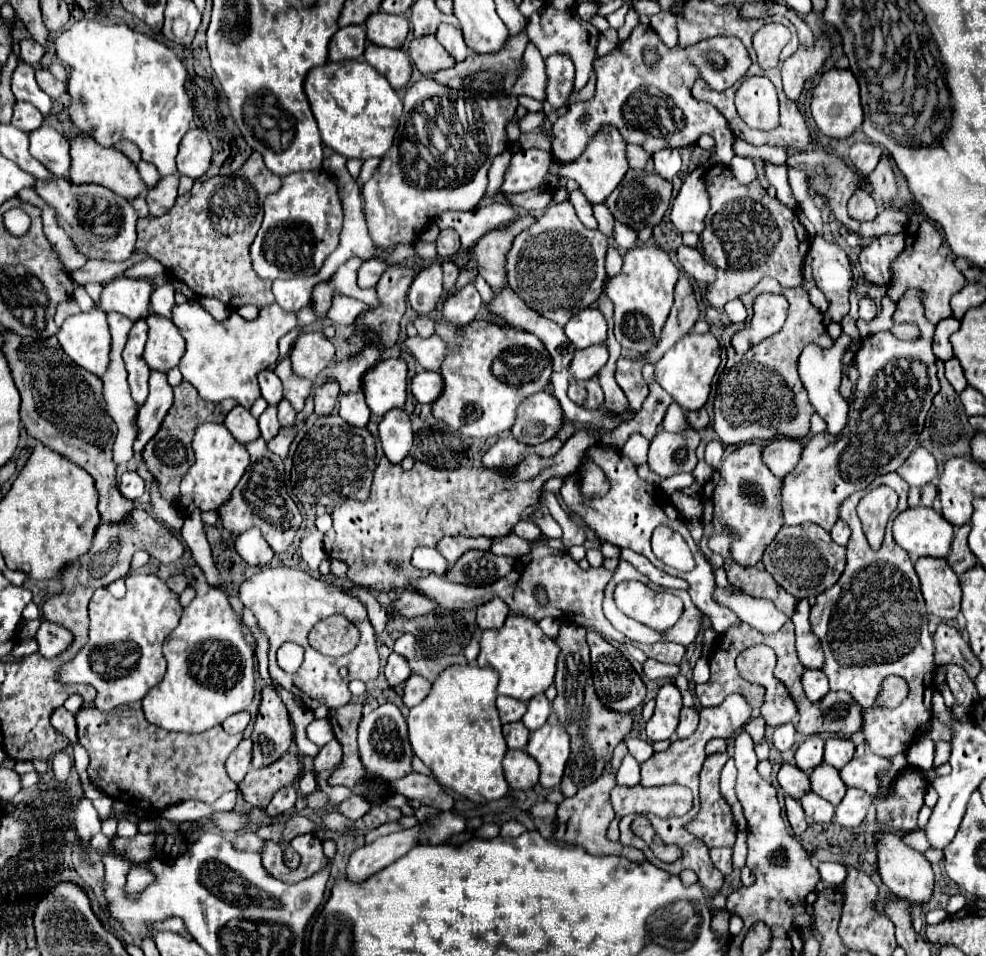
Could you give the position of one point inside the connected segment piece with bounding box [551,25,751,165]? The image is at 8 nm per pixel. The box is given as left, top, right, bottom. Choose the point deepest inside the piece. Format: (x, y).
(639, 101)

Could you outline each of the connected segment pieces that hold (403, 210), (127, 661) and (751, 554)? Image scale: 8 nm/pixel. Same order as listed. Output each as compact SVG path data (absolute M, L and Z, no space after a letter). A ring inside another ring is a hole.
M419 79L415 85L411 85L403 99L403 115L395 133L393 147L381 159L373 177L367 181L363 193L363 201L367 205L365 219L373 243L381 249L387 249L403 241L413 241L415 237L419 237L423 227L439 213L449 209L475 209L481 203L483 193L487 189L487 171L493 159L509 147L509 137L505 129L507 123L515 119L517 105L517 95L501 99L483 99L463 91L447 89L435 83L433 79ZM417 117L423 117L429 125L417 129Z
M129 575L127 595L123 599L111 597L107 589L97 589L89 603L89 641L73 661L61 667L59 679L93 685L97 689L95 707L103 713L141 701L165 677L163 641L179 625L181 613L183 607L177 595L155 575Z
M747 443L735 449L727 459L721 463L719 469L715 469L713 479L709 481L709 489L703 487L703 539L701 539L701 551L705 551L705 557L713 561L715 567L723 567L723 557L713 553L707 547L707 539L717 529L731 529L737 535L737 541L733 541L733 557L741 565L757 565L761 561L763 551L779 529L783 527L783 515L781 515L781 479L767 469L767 465L761 459L763 445Z

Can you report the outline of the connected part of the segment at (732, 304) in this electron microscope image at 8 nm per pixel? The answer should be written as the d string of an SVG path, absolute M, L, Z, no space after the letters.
M735 299L735 301L729 301L729 303L723 307L723 315L725 315L731 323L741 323L741 321L745 321L747 311L745 311L745 307L741 305L741 301Z

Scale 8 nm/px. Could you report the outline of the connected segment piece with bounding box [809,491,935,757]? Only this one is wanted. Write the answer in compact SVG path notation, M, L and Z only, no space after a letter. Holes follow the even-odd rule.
M861 491L847 497L843 505L839 507L839 519L843 519L853 531L849 539L849 549L847 549L847 567L843 575L839 577L839 581L817 597L817 603L811 607L809 623L825 651L823 673L829 679L831 691L845 689L855 697L855 701L861 701L863 717L865 717L863 733L871 745L871 751L881 757L891 757L895 753L907 751L911 741L917 741L917 737L921 735L921 725L931 719L931 703L925 701L925 675L933 675L935 649L933 649L933 639L927 631L927 609L925 609L925 599L921 595L919 577L913 569L913 563L907 551L903 551L893 541L891 535L885 537L885 543L879 551L873 551L869 547L863 535L863 529L859 529L859 517L855 511L859 499L861 499ZM893 673L901 673L901 679L909 683L909 695L895 709L887 709L887 707L875 709L873 705L881 691L883 679Z

